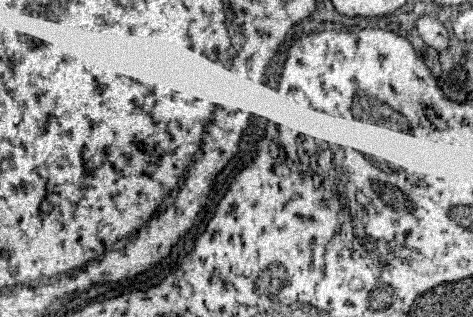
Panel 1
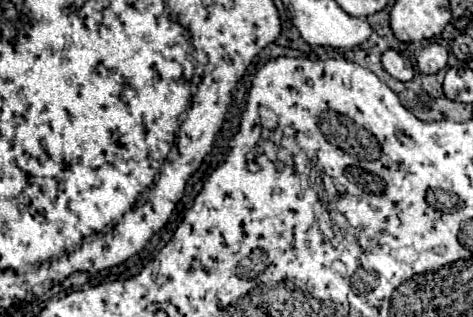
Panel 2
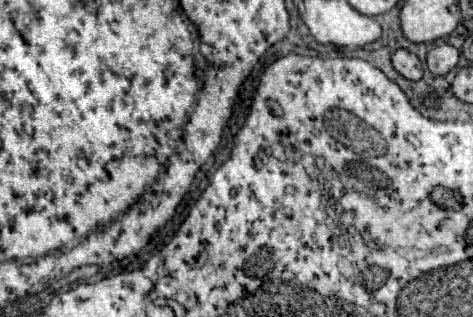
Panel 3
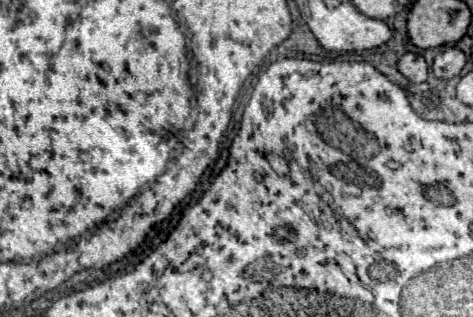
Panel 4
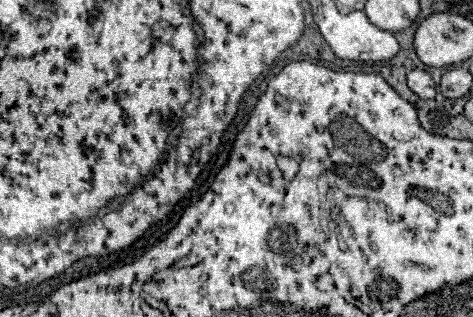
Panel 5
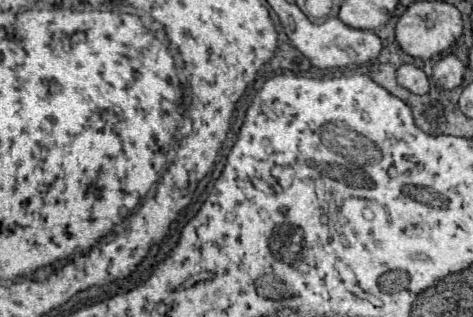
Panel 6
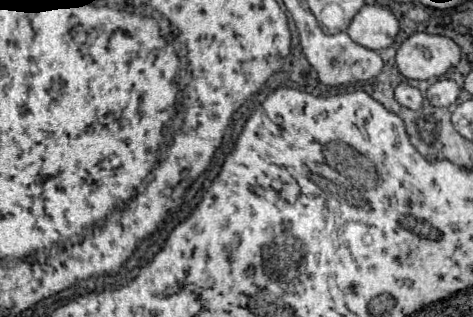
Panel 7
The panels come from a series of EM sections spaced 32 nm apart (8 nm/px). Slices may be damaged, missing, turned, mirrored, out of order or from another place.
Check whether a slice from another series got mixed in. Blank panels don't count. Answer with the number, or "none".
none

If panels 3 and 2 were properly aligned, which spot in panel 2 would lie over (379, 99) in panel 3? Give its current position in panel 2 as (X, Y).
(370, 101)

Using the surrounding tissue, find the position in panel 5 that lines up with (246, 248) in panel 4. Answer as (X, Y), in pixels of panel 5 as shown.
(243, 252)

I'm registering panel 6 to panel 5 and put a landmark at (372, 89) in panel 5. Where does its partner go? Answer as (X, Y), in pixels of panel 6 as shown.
(359, 90)

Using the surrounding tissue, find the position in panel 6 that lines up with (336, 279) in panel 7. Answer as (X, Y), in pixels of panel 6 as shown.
(343, 257)

